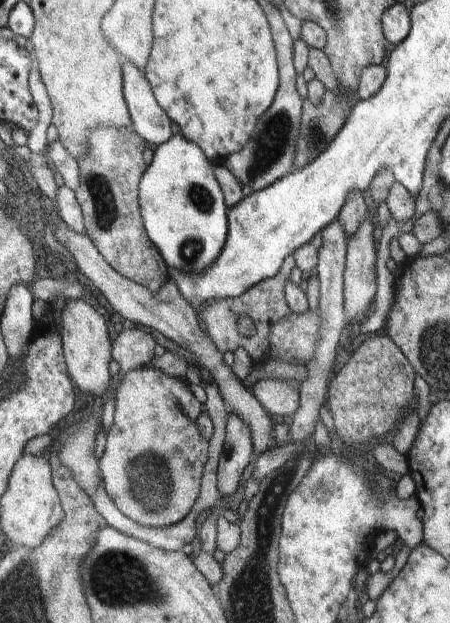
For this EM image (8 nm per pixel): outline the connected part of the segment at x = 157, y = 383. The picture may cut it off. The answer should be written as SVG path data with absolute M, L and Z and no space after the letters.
M149 366L126 372L119 387L116 389L114 421L107 436L105 454L100 459L100 470L106 491L125 516L142 524L144 527L168 527L181 522L191 512L193 505L196 504L196 500L199 498L204 470L209 460L210 441L203 439L197 424L195 424L197 418L203 414L205 409L206 405L197 400L197 396L191 392L184 380L168 375L164 370Z

